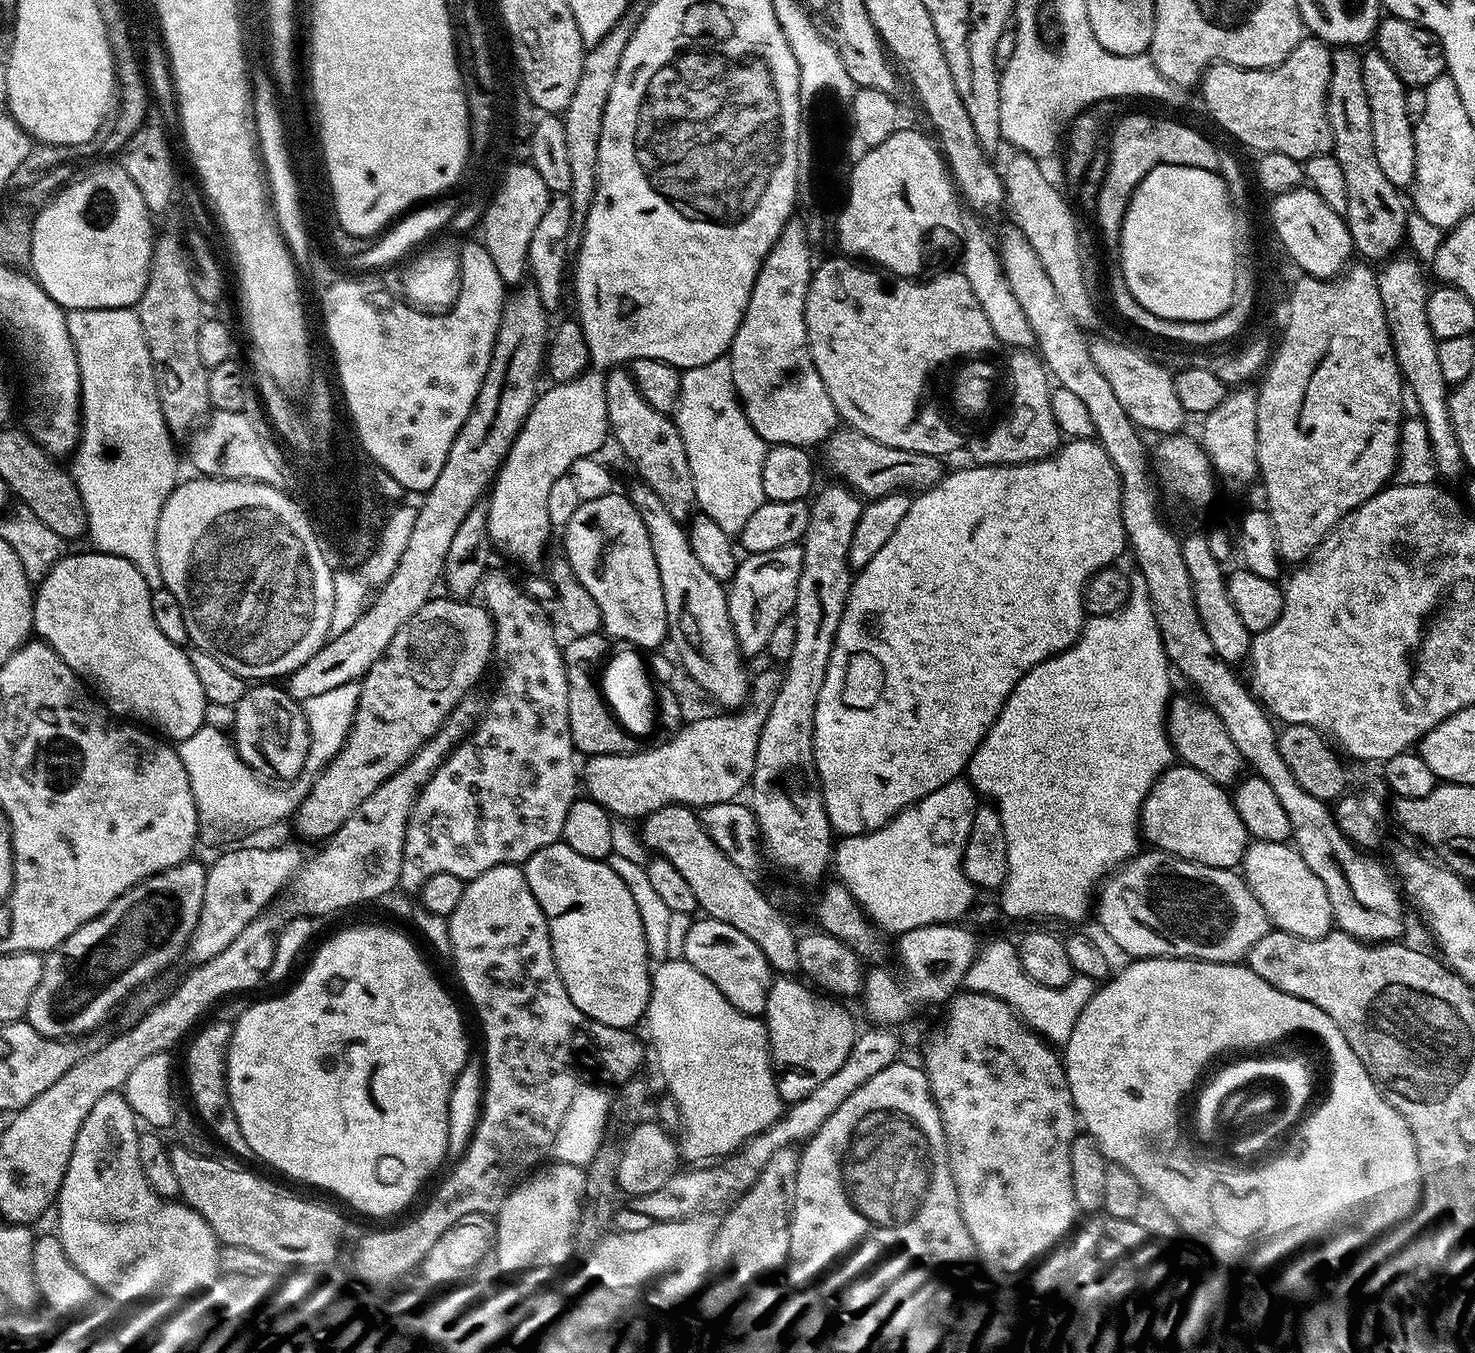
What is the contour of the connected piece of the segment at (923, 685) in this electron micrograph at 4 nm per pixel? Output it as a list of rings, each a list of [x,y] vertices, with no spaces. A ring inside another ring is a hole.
[[[1069,439],[1046,459],[1029,464],[967,467],[961,472],[949,471],[943,480],[921,491],[913,499],[910,510],[906,510],[906,518],[898,522],[898,530],[894,530],[882,550],[878,550],[878,554],[874,554],[874,558],[870,558],[870,562],[855,573],[848,605],[846,610],[842,610],[842,622],[838,622],[830,666],[826,666],[826,678],[814,710],[812,739],[812,753],[816,759],[816,776],[820,780],[824,808],[832,823],[833,833],[841,837],[861,836],[863,832],[878,830],[908,805],[938,790],[938,786],[957,779],[967,769],[968,761],[998,718],[1017,682],[1031,668],[1050,656],[1064,652],[1080,637],[1086,619],[1084,585],[1099,568],[1115,565],[1123,552],[1125,555],[1126,537],[1120,521],[1120,475],[1106,450],[1102,450],[1095,439]]]

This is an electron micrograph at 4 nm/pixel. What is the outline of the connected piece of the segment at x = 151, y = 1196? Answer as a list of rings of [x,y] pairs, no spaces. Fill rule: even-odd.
[[[111,1092],[94,1102],[90,1114],[86,1114],[86,1122],[82,1122],[78,1131],[59,1197],[54,1204],[54,1212],[60,1215],[60,1241],[70,1262],[74,1262],[74,1266],[78,1266],[78,1270],[82,1270],[82,1274],[86,1274],[86,1278],[90,1278],[107,1299],[109,1296],[120,1304],[128,1304],[124,1306],[132,1306],[157,1298],[195,1297],[220,1279],[222,1245],[202,1214],[179,1199],[159,1196],[148,1185],[138,1158],[139,1141],[137,1118],[120,1092]]]

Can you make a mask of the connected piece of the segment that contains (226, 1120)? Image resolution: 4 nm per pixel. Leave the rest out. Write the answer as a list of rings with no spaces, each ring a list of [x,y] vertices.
[[[216,1020],[213,1024],[202,1028],[191,1037],[192,1045],[188,1048],[188,1092],[192,1095],[191,1107],[202,1121],[204,1128],[220,1144],[224,1143],[234,1155],[251,1161],[252,1151],[246,1138],[242,1138],[242,1126],[238,1126],[238,1118],[234,1118],[234,1110],[230,1106],[228,1097],[226,1058],[228,1057],[228,1043],[232,1037],[232,1024],[229,1021]]]

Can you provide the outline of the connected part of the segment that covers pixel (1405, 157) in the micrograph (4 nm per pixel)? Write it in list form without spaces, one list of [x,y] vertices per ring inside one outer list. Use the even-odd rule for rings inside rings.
[[[1365,51],[1360,61],[1362,86],[1366,90],[1366,102],[1370,102],[1370,122],[1374,122],[1374,154],[1378,154],[1386,178],[1396,188],[1407,189],[1414,178],[1414,121],[1406,114],[1406,86],[1380,52]]]

